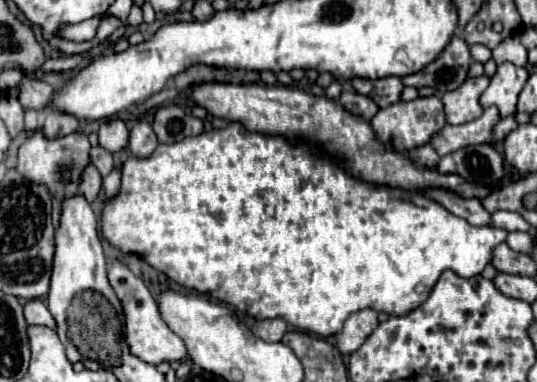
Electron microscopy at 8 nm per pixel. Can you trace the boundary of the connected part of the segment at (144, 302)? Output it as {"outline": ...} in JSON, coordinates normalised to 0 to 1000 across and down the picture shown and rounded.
{"outline":[[[222,678],[203,688],[203,736],[207,736],[222,788],[229,793],[233,846],[236,846],[236,898],[244,908],[244,924],[255,929],[259,940],[266,940],[270,950],[281,950],[281,955],[296,955],[304,945],[315,945],[315,950],[318,945],[341,945],[348,935],[345,898],[300,835],[292,788],[281,777],[281,767],[270,751],[270,741],[259,725],[251,725],[240,709],[240,699],[229,683],[222,683]]]}

